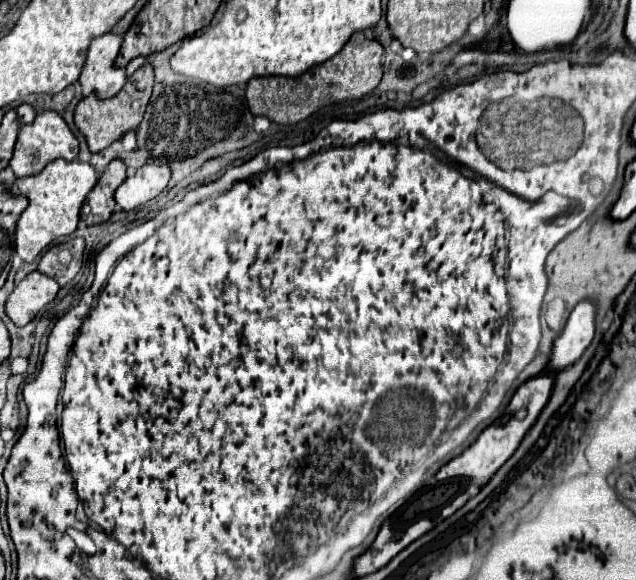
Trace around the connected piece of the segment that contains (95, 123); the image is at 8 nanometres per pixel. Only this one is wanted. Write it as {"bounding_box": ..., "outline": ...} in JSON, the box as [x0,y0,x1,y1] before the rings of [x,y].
{"bounding_box":[74,62,154,152],"outline":[[[146,62],[128,78],[126,86],[114,98],[100,100],[94,92],[90,96],[82,98],[82,102],[76,106],[74,122],[80,128],[80,132],[86,136],[90,152],[100,152],[100,150],[108,148],[114,140],[122,138],[128,130],[136,128],[142,122],[142,116],[146,112],[146,104],[152,94],[152,82],[154,82],[154,68],[152,68],[152,64]]]}

